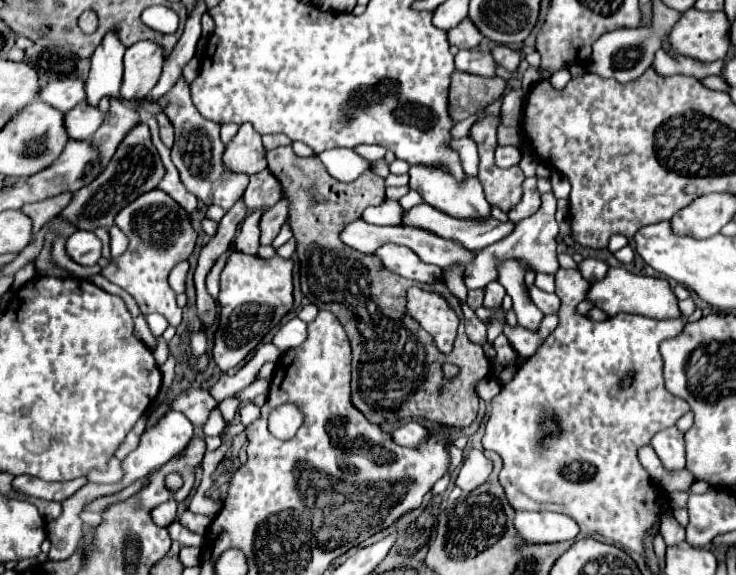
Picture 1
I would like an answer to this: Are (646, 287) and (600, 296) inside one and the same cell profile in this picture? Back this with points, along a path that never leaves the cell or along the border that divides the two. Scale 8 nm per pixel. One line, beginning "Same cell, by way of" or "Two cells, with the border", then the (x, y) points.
Same cell, by way of (608, 287)

